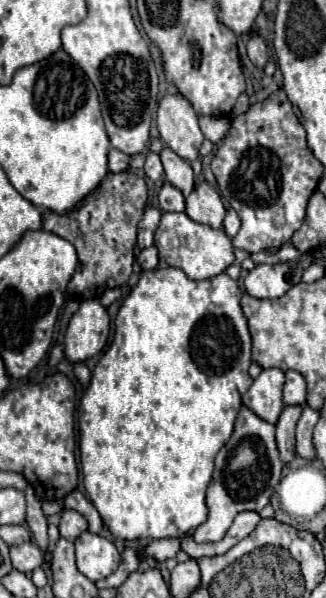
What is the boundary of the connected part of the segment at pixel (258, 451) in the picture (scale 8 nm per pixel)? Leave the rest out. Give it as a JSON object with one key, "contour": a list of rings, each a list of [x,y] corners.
{"contour":[[[244,406],[236,418],[230,440],[222,446],[222,450],[216,456],[214,476],[206,492],[208,520],[192,532],[194,542],[218,542],[224,538],[226,530],[230,528],[238,512],[244,510],[260,512],[270,502],[270,496],[282,478],[282,468],[284,462],[280,460],[276,448],[274,424],[258,418],[252,410]]]}

